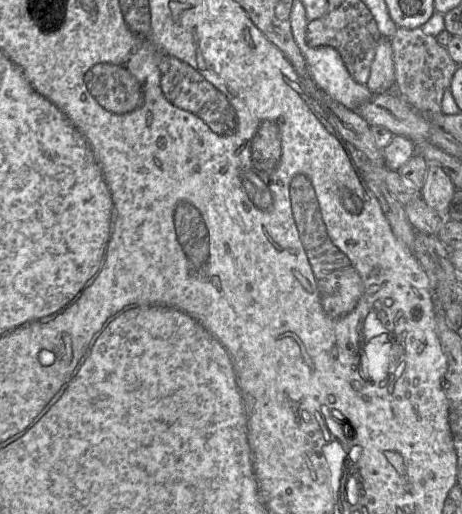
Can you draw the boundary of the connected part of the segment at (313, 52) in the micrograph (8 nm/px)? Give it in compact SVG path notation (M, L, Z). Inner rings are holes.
M331 46L310 47L300 50L312 78L334 100L357 111L370 100L373 93L366 84L356 82L347 70L340 53Z

